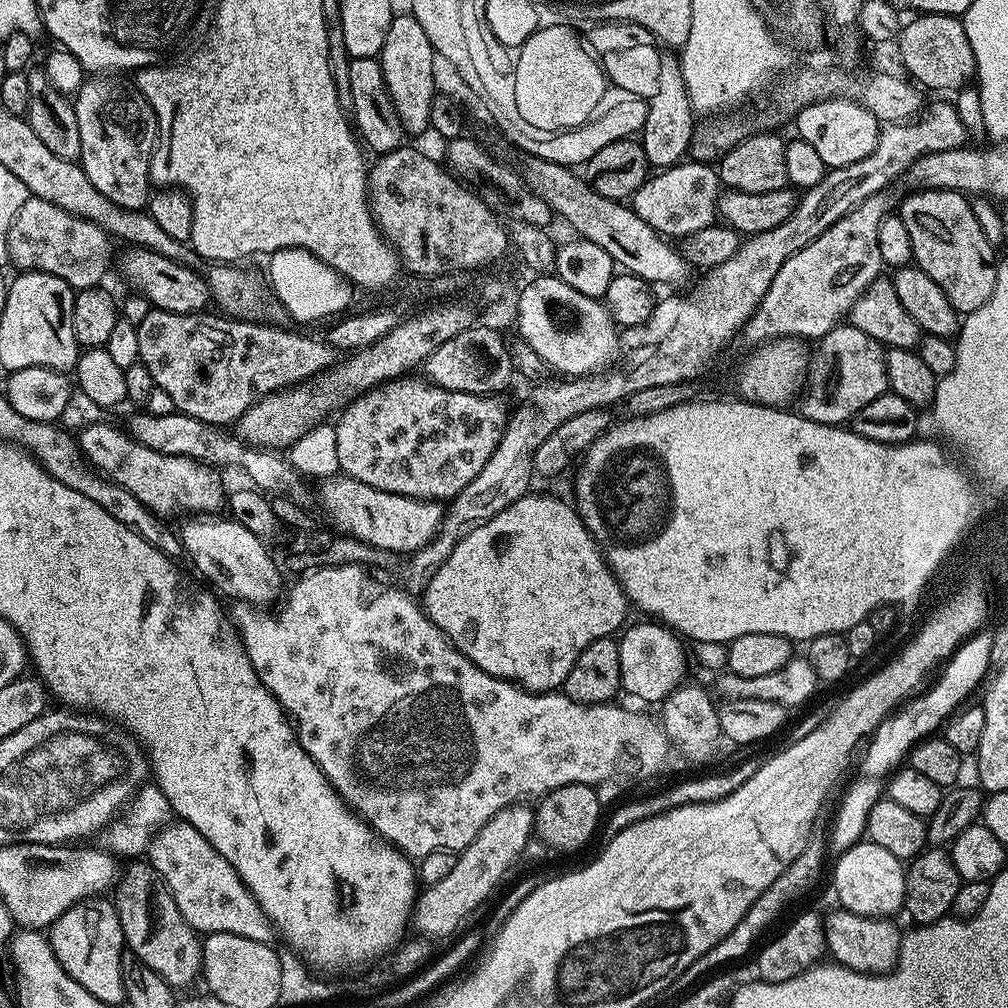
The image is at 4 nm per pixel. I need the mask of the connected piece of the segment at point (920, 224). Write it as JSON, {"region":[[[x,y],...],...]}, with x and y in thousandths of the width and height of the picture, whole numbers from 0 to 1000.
{"region":[[[923,187],[909,188],[897,199],[892,199],[891,212],[899,224],[899,232],[903,232],[905,241],[905,256],[908,265],[914,266],[931,284],[935,284],[935,292],[942,296],[942,304],[953,312],[959,312],[970,308],[982,292],[986,292],[986,280],[988,279],[988,264],[990,261],[989,247],[978,238],[974,225],[970,222],[970,216],[966,214],[966,208],[961,195],[954,190],[943,190],[941,187]]]}

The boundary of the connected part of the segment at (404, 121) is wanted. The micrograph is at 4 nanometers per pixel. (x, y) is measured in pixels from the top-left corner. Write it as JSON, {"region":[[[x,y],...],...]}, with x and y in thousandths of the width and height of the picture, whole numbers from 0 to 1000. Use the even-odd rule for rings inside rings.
{"region":[[[407,14],[390,15],[387,30],[383,30],[383,42],[379,42],[376,54],[379,77],[387,95],[387,101],[402,132],[417,135],[427,127],[427,101],[435,93],[433,87],[433,60],[423,30]]]}

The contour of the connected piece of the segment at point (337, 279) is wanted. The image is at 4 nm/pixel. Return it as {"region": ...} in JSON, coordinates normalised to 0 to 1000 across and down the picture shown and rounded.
{"region":[[[298,245],[278,246],[269,251],[267,258],[266,279],[292,319],[313,319],[331,312],[335,313],[346,304],[351,289],[348,279],[311,250]]]}

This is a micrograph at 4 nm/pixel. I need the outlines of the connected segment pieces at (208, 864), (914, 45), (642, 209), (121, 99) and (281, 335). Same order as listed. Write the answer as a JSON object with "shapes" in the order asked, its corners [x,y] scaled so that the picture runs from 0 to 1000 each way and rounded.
{"shapes":[[[[175,812],[173,815],[164,816],[150,826],[145,840],[145,853],[150,857],[169,883],[177,903],[181,903],[181,911],[195,927],[219,925],[220,927],[236,927],[240,931],[248,931],[252,935],[270,937],[272,923],[262,912],[261,905],[254,897],[245,880],[236,871],[236,867],[192,819],[184,813]]],[[[913,14],[908,18],[910,20],[901,20],[896,25],[891,36],[893,60],[897,63],[898,69],[906,75],[904,78],[914,88],[926,87],[929,91],[942,93],[952,91],[968,73],[966,50],[962,50],[962,42],[956,33],[955,19],[928,14]]],[[[671,161],[650,173],[644,174],[638,185],[625,195],[625,204],[659,236],[678,236],[688,228],[700,228],[700,224],[711,221],[712,203],[716,184],[711,168],[702,161]]],[[[91,73],[82,81],[79,88],[73,93],[73,106],[77,117],[77,137],[81,137],[78,164],[82,167],[85,177],[93,181],[93,186],[109,200],[117,200],[122,206],[142,207],[149,197],[149,180],[147,166],[153,158],[153,148],[157,128],[155,114],[147,98],[139,92],[138,87],[122,83],[119,79],[110,79],[107,73]]],[[[151,306],[145,315],[141,315],[141,319],[135,322],[135,330],[137,331],[137,351],[139,352],[138,360],[145,363],[145,367],[149,367],[149,375],[153,375],[155,384],[161,386],[165,391],[169,391],[169,395],[173,399],[176,409],[182,409],[185,413],[196,415],[201,421],[207,423],[222,423],[237,416],[238,412],[254,400],[260,393],[266,393],[269,389],[275,389],[279,385],[286,385],[289,381],[298,381],[301,377],[306,377],[309,373],[320,369],[322,365],[329,363],[331,359],[331,347],[320,336],[309,337],[306,333],[297,333],[294,329],[288,329],[285,324],[268,324],[263,321],[249,321],[244,318],[227,316],[221,312],[213,312],[209,313],[206,308],[196,310],[186,310],[185,312],[177,312],[176,310],[166,310],[160,306]]]]}

